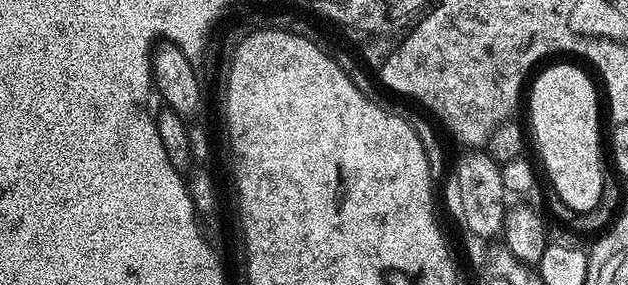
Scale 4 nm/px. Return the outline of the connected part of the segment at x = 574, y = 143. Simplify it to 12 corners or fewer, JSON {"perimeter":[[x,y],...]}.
{"perimeter":[[557,63],[532,80],[529,123],[570,212],[599,205],[598,84]]}

